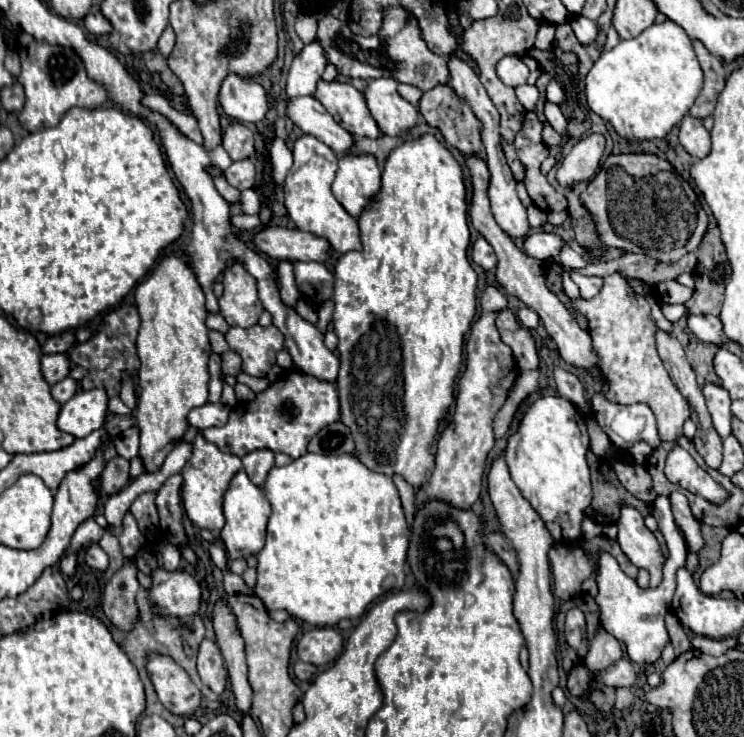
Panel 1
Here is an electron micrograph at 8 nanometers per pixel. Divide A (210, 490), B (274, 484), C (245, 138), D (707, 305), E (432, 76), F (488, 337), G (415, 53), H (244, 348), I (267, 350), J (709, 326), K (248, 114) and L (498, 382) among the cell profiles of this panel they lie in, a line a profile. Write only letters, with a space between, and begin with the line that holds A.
A
B
C
D
E G
F L
H I
J
K

